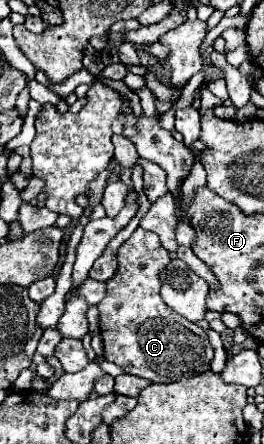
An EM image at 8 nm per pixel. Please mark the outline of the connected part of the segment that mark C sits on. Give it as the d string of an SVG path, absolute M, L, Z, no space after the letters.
M136 229L128 241L124 241L118 249L118 269L112 279L106 281L106 297L98 303L100 309L100 333L104 341L104 357L118 367L124 369L124 373L144 377L152 383L172 383L180 379L188 379L192 375L204 373L210 369L210 363L214 359L214 351L210 347L208 335L204 329L184 317L180 317L174 309L170 309L162 297L160 297L160 271L168 267L170 253L160 245L158 237L154 233L148 233L144 229Z

